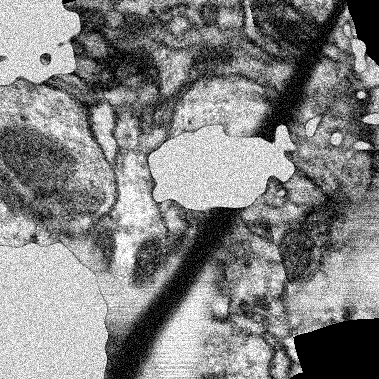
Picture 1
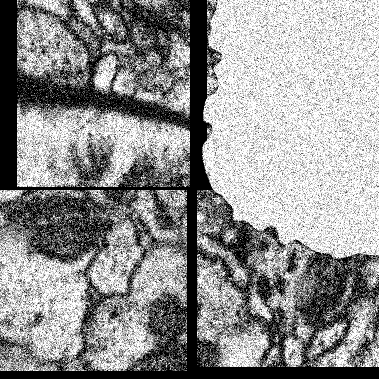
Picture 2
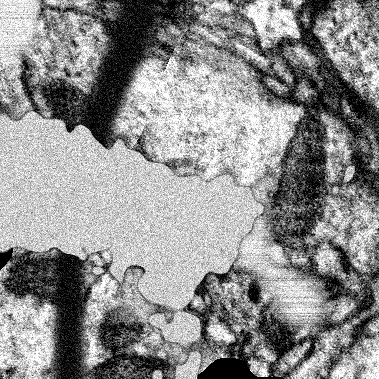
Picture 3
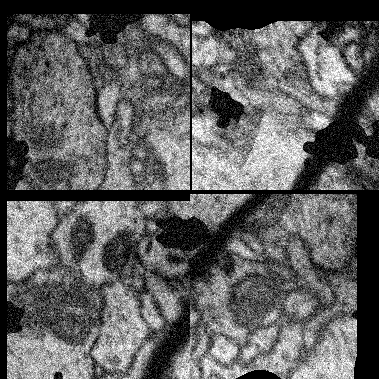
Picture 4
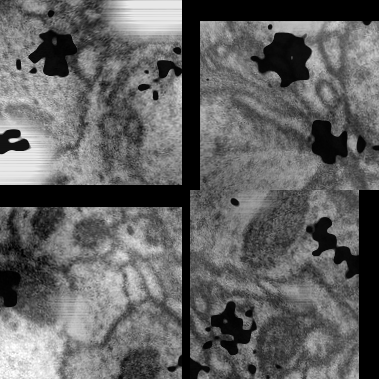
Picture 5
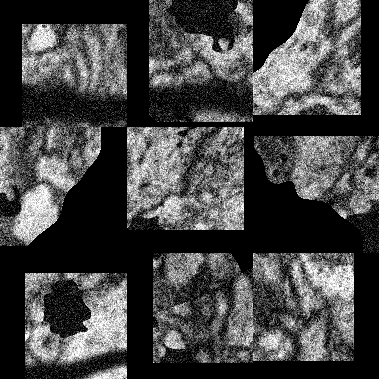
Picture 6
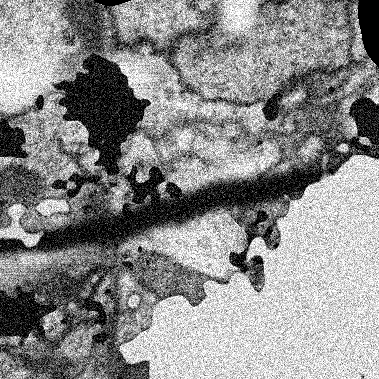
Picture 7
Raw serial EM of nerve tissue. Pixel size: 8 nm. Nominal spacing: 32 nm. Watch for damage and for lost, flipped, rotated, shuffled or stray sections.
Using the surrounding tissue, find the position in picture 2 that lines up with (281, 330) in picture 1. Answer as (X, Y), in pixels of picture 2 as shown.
(287, 324)

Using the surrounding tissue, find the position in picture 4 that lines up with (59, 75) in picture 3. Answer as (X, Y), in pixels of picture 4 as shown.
(40, 108)

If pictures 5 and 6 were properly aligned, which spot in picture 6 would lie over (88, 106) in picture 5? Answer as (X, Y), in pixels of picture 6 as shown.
(168, 207)

